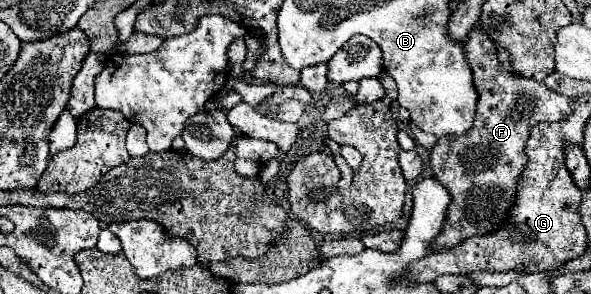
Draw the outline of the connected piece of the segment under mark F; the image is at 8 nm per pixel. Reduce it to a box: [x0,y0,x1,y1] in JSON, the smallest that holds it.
[430,29,574,251]

